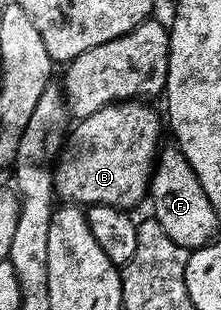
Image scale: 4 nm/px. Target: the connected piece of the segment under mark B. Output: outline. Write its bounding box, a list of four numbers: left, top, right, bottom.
[53,99,164,211]

